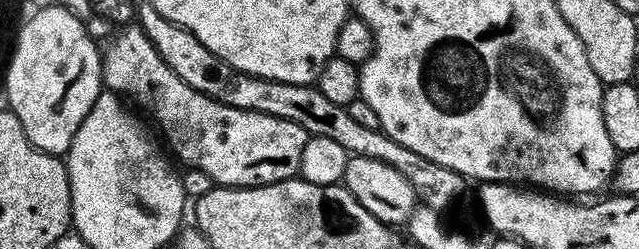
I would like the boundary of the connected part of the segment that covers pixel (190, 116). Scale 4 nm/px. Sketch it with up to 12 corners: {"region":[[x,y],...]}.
{"region":[[142,28],[102,61],[170,155],[216,185],[300,175],[297,122],[237,110],[169,70]]}

